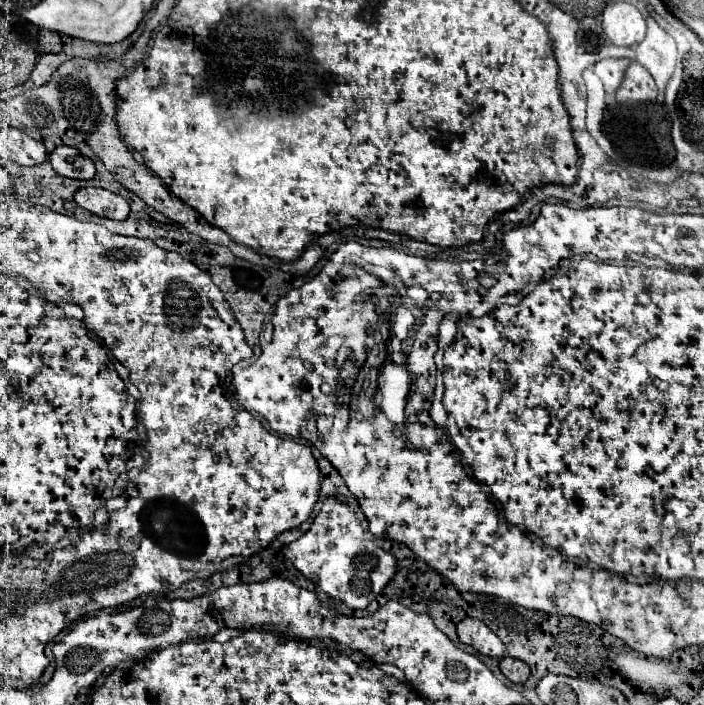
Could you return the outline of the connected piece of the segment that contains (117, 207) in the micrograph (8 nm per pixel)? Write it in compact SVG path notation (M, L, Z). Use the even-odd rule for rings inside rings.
M80 188L74 194L74 200L78 202L78 206L102 218L126 220L130 214L130 206L122 196L102 188Z

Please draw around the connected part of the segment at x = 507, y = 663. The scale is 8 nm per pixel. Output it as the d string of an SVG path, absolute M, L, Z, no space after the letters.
M504 656L500 660L500 670L514 684L524 684L528 680L528 676L530 676L530 668L522 660L510 658L510 656Z

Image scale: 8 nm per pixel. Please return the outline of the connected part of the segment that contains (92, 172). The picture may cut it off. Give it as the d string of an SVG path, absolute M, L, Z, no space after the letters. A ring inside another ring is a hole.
M58 146L52 154L50 154L50 164L52 168L66 178L76 178L76 180L90 180L96 176L96 168L94 162L80 154L76 148L72 146Z

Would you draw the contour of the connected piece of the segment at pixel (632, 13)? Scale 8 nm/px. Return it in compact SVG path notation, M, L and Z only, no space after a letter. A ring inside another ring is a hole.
M612 2L602 12L602 28L616 46L640 44L646 36L646 20L640 10L628 2Z

